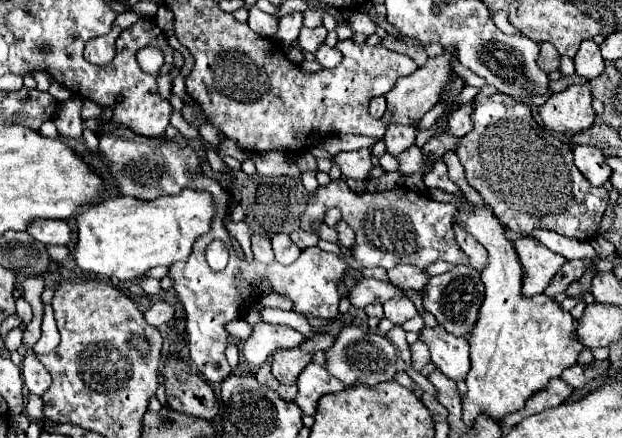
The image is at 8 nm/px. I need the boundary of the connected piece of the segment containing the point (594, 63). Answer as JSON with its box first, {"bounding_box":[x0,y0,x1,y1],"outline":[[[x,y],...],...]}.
{"bounding_box":[573,40,605,80],"outline":[[[583,40],[583,46],[579,48],[577,56],[573,58],[575,70],[579,76],[591,80],[597,78],[605,70],[605,62],[601,58],[601,50],[593,40]]]}

